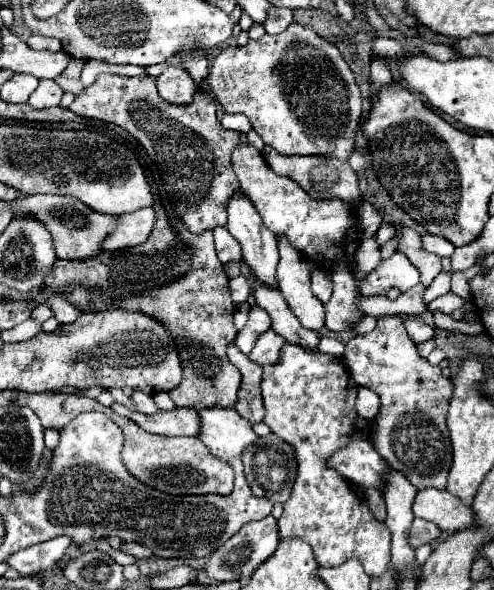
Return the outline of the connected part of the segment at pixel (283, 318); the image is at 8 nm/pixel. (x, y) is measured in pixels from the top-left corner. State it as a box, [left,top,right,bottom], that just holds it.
[247,269,319,349]

